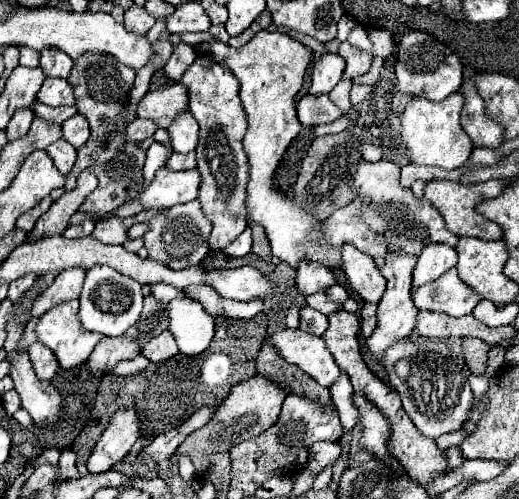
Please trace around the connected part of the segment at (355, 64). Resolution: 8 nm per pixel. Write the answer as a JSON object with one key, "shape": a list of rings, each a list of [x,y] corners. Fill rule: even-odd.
{"shape":[[[342,42],[338,54],[346,60],[346,70],[344,70],[342,80],[354,80],[354,78],[360,78],[360,76],[368,74],[370,62],[372,62],[372,56],[368,52],[358,50],[358,48],[350,46],[348,42]]]}

